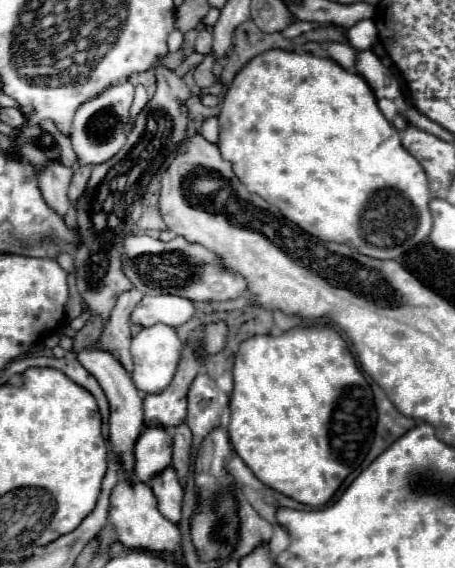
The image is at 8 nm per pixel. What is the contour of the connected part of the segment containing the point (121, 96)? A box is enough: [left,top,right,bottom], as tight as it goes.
[70,82,134,166]

